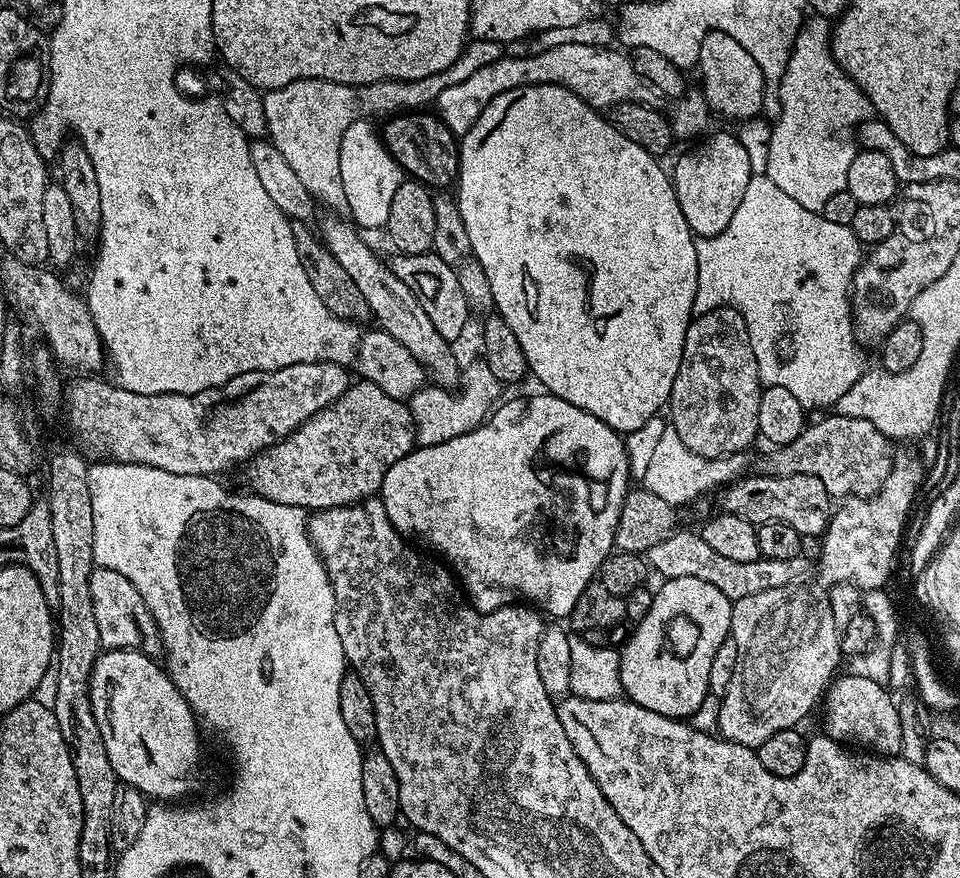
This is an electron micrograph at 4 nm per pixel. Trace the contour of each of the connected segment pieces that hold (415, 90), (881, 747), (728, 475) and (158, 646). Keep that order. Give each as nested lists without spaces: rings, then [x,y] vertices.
[[[469,39],[464,46],[464,53],[450,67],[430,78],[417,80],[379,80],[367,86],[339,84],[329,80],[295,80],[281,88],[274,88],[263,93],[267,135],[274,146],[282,150],[282,158],[290,162],[294,174],[306,186],[314,190],[313,199],[320,196],[328,198],[326,186],[336,184],[336,172],[340,168],[340,147],[342,134],[356,120],[372,118],[379,108],[392,110],[424,110],[446,90],[446,86],[458,86],[458,82],[470,78],[477,70],[490,66],[498,59],[498,44],[492,40]]]
[[[849,673],[837,677],[824,698],[826,724],[823,731],[825,735],[840,743],[853,744],[879,755],[899,755],[902,727],[900,727],[897,701],[895,697],[890,696],[888,690],[885,685],[870,678]]]
[[[667,426],[655,443],[642,487],[665,502],[681,506],[680,504],[694,499],[699,492],[704,492],[707,488],[720,490],[733,483],[745,471],[743,468],[748,464],[746,457],[744,452],[735,452],[733,456],[722,458],[702,458],[702,454],[694,454],[694,450],[690,450],[690,446],[686,446],[686,442],[678,438],[676,431],[671,426]]]
[[[93,567],[90,574],[90,598],[94,598],[94,618],[98,621],[98,638],[105,649],[130,648],[150,657],[155,657],[156,652],[158,654],[164,652],[160,631],[156,628],[146,602],[142,602],[142,594],[134,590],[134,582],[130,582],[130,578],[122,578],[118,570]]]

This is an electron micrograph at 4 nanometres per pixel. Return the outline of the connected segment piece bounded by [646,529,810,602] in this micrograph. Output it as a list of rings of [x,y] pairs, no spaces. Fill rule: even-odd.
[[[678,530],[665,542],[660,542],[646,553],[649,565],[663,579],[692,577],[706,582],[709,588],[714,588],[726,595],[728,600],[737,601],[764,590],[787,588],[799,583],[810,570],[807,555],[801,554],[794,558],[766,559],[760,557],[754,562],[737,562],[729,557],[723,557],[711,549],[698,532]]]

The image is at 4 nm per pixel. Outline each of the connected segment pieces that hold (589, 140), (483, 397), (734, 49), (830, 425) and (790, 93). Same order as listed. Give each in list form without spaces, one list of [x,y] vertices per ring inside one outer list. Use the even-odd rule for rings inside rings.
[[[557,84],[518,86],[514,90],[506,90],[506,94],[498,94],[498,98],[494,98],[494,102],[490,102],[490,106],[486,106],[486,110],[482,110],[482,114],[478,114],[474,126],[470,126],[470,130],[459,141],[459,145],[460,174],[458,177],[458,189],[460,188],[460,192],[458,191],[458,203],[462,214],[462,222],[466,222],[466,234],[470,234],[472,256],[482,266],[482,270],[486,270],[486,278],[490,282],[490,294],[494,294],[494,302],[496,303],[495,311],[504,319],[506,326],[510,326],[510,330],[514,330],[514,335],[518,337],[518,342],[522,345],[522,354],[526,354],[528,359],[529,373],[533,377],[536,375],[540,379],[540,384],[544,387],[541,389],[547,390],[551,395],[562,398],[566,402],[570,402],[570,406],[578,406],[578,410],[586,410],[586,414],[594,414],[594,418],[606,422],[606,426],[610,426],[614,431],[621,434],[639,431],[642,426],[645,426],[646,422],[649,422],[650,418],[658,415],[661,409],[667,405],[670,398],[674,378],[678,378],[678,370],[682,366],[682,350],[686,342],[686,330],[694,319],[692,307],[694,306],[694,294],[698,290],[697,237],[683,216],[671,175],[667,171],[664,173],[660,169],[661,161],[657,157],[651,156],[646,150],[642,150],[642,146],[638,146],[638,142],[630,142],[630,138],[626,138],[626,134],[619,132],[597,109],[591,108],[586,101],[578,98],[578,94],[574,94],[569,88],[563,88]]]
[[[476,358],[469,368],[467,365],[463,369],[459,385],[455,390],[439,386],[420,388],[410,398],[412,417],[416,423],[417,445],[434,446],[438,442],[450,442],[450,438],[458,438],[474,430],[488,419],[494,405],[501,399],[500,391],[502,391],[500,380],[494,378],[490,366],[482,358]]]
[[[710,31],[700,43],[700,59],[698,73],[702,95],[709,109],[728,120],[743,122],[752,117],[759,117],[764,111],[764,79],[762,70],[758,70],[758,62],[746,54],[734,38],[725,32]]]
[[[828,414],[825,420],[817,424],[809,423],[794,442],[777,447],[776,460],[764,460],[760,464],[759,471],[764,474],[777,476],[793,476],[794,474],[810,474],[826,486],[828,495],[833,498],[847,498],[850,496],[869,497],[879,492],[882,482],[892,473],[894,455],[892,456],[893,441],[883,436],[878,429],[870,426],[870,422],[862,422],[862,418],[846,418],[839,414]]]
[[[812,14],[798,30],[790,50],[790,62],[786,62],[786,70],[780,79],[780,112],[771,125],[770,154],[766,165],[767,176],[778,190],[794,198],[798,206],[806,206],[806,210],[818,213],[823,213],[827,200],[834,198],[834,194],[847,189],[846,174],[850,174],[850,162],[854,162],[858,151],[857,141],[853,139],[854,130],[873,115],[866,94],[832,56],[832,29],[829,17]]]

